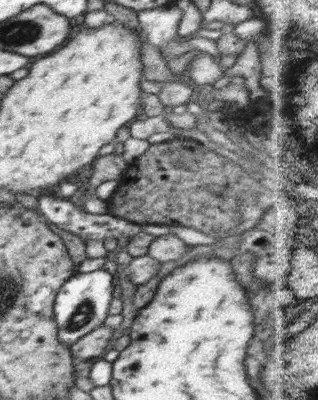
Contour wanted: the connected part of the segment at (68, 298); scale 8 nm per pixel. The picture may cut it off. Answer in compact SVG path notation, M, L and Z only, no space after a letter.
M96 270L90 273L76 272L68 281L62 284L54 300L54 321L58 329L58 337L68 347L74 345L81 337L102 326L109 316L108 307L113 300L114 285L112 274L106 270Z

